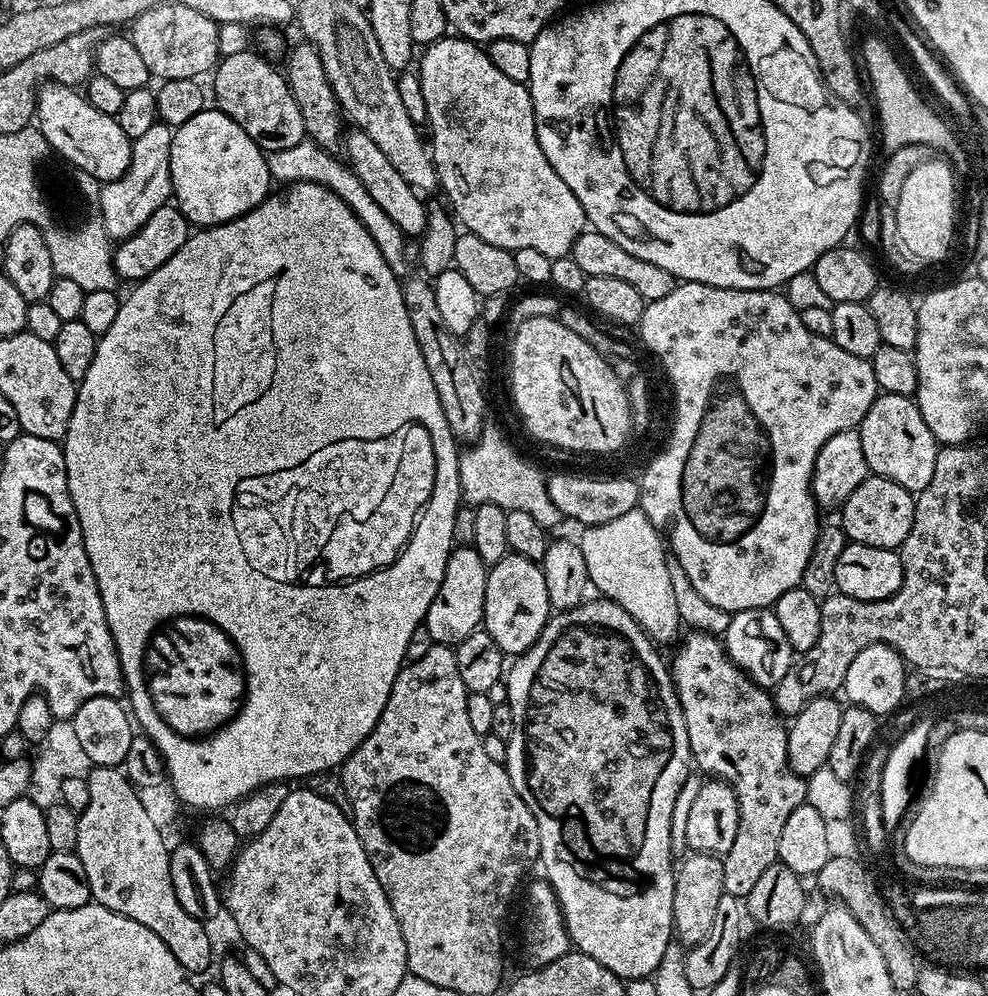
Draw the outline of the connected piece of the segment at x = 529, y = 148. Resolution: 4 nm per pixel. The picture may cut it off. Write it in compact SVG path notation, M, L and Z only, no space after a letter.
M459 34L443 36L438 42L427 45L423 52L424 57L420 60L418 75L420 96L426 102L426 114L428 115L426 124L427 127L432 127L432 140L430 136L432 163L436 166L436 179L439 187L442 192L444 188L445 194L448 195L449 201L447 200L447 203L450 205L455 219L467 231L478 234L478 238L486 238L486 242L490 242L490 246L505 248L507 252L514 253L523 248L529 248L530 250L539 250L552 261L569 255L574 242L586 228L582 202L578 202L578 198L574 198L574 190L570 190L570 186L566 186L566 182L562 182L562 178L558 178L554 166L550 166L550 162L546 162L546 154L542 154L542 146L538 146L534 106L528 93L527 84L519 84L514 82L514 78L506 78L506 74L502 74L502 70L498 70L498 66L494 66L494 62L490 62L487 51L481 45L476 44L473 40L466 40Z

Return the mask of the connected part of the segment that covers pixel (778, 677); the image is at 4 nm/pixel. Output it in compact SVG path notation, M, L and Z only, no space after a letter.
M755 608L731 613L729 628L722 635L728 657L749 676L759 688L775 689L788 672L793 671L794 651L782 631L772 608Z

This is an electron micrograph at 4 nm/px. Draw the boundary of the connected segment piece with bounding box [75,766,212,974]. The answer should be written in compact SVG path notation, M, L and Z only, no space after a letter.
M93 767L87 777L90 786L90 806L79 813L78 842L76 856L86 869L86 878L90 882L92 900L106 906L126 918L134 918L134 922L142 922L146 930L154 930L162 942L166 942L170 954L178 958L185 972L195 974L204 972L212 964L212 940L208 937L205 921L194 918L182 910L182 902L178 902L178 894L174 894L174 882L170 878L169 853L162 846L161 835L157 827L146 814L145 807L139 802L138 789L119 767Z

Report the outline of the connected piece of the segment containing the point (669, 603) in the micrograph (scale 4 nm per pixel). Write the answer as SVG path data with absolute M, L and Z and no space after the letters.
M639 507L605 524L590 524L578 536L582 558L586 558L588 579L605 600L620 604L626 614L637 620L653 641L668 640L682 628L670 574L667 570L666 544L661 533Z

